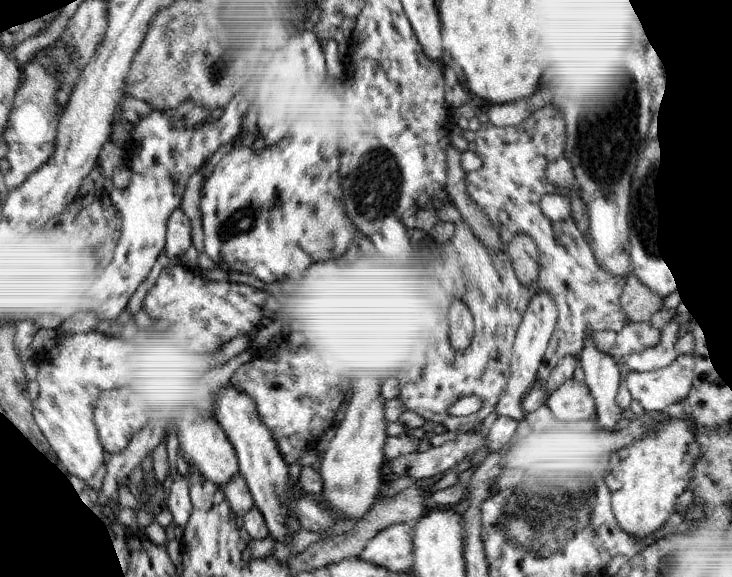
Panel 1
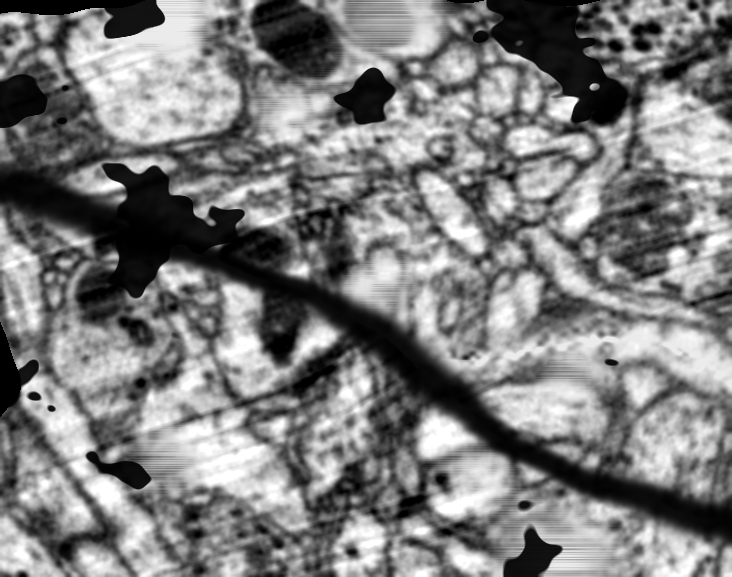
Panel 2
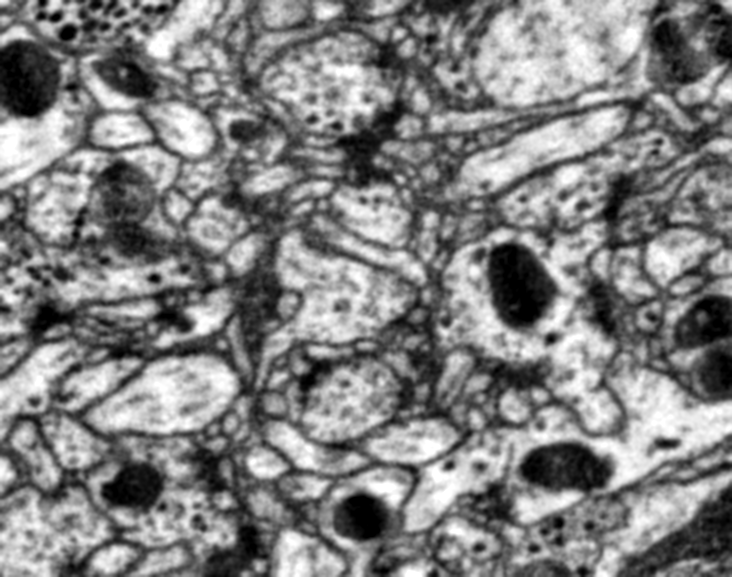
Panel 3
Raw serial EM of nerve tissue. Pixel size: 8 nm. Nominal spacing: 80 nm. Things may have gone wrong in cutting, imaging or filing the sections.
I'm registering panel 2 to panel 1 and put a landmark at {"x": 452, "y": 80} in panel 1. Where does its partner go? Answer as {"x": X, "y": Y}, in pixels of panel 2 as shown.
{"x": 185, "y": 151}

